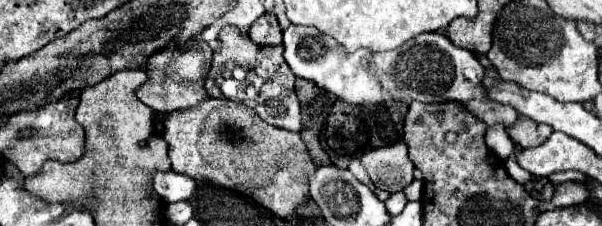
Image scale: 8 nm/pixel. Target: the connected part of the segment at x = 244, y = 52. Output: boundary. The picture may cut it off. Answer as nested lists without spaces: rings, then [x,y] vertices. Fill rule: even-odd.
[[[225,28],[219,36],[221,40],[221,50],[213,54],[213,66],[211,72],[207,74],[207,92],[213,98],[221,98],[221,90],[215,84],[215,74],[223,68],[229,66],[229,62],[233,62],[235,66],[247,66],[249,70],[253,70],[257,76],[263,78],[263,88],[253,104],[253,110],[259,114],[259,118],[275,128],[283,128],[283,130],[291,130],[291,132],[301,132],[301,106],[299,100],[295,96],[295,76],[291,74],[291,68],[287,66],[285,58],[283,58],[283,46],[257,46],[253,44],[247,36],[239,34],[235,28]]]

